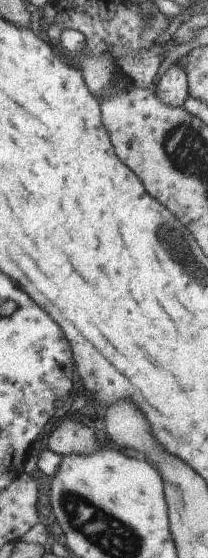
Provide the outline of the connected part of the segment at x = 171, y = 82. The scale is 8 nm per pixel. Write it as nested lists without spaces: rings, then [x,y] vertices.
[[[182,56],[174,62],[156,84],[156,94],[171,107],[182,108],[191,96],[185,65],[181,64],[181,60],[185,58],[186,56]]]

